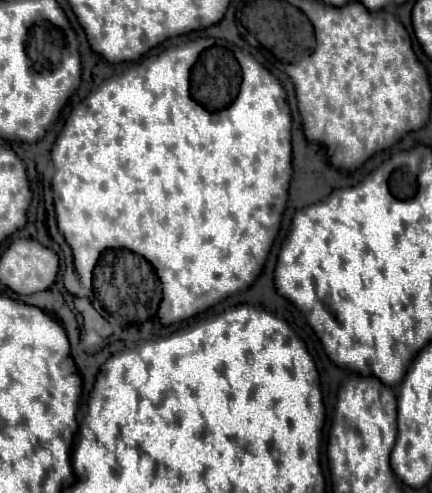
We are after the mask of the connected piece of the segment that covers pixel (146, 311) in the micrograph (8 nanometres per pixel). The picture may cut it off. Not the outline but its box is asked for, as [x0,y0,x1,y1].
[51,40,291,337]

